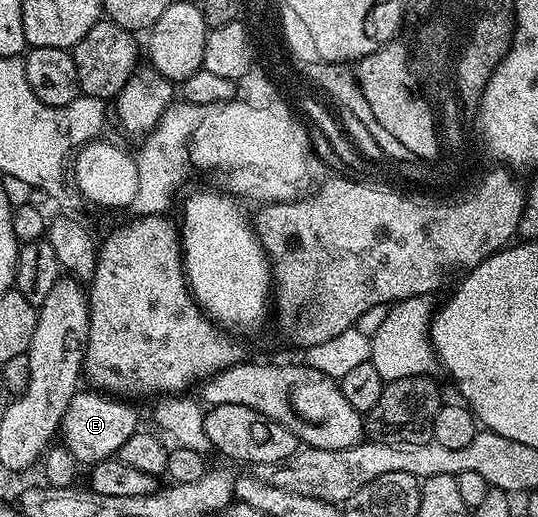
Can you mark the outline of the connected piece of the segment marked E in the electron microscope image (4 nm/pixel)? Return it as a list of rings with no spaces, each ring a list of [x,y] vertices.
[[[83,388],[75,393],[65,412],[61,442],[70,448],[79,463],[94,464],[116,457],[121,444],[125,444],[125,440],[129,440],[129,436],[133,436],[139,429],[139,414],[127,400],[95,388]]]

